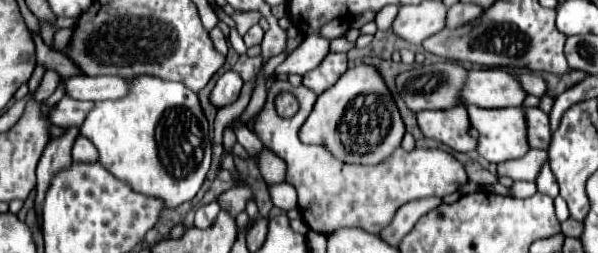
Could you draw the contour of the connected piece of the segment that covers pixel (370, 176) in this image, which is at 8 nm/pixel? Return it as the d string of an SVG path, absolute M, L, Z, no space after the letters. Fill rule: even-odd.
M275 80L267 94L265 108L255 120L255 130L261 142L287 162L287 182L295 186L299 196L299 210L313 232L329 234L339 228L361 228L369 234L377 234L391 222L395 210L405 202L429 196L443 198L457 192L457 188L467 182L463 166L443 150L413 148L411 152L405 152L403 148L397 148L383 164L357 166L339 162L323 146L303 144L297 134L303 126L303 120L313 110L315 100L317 94L309 88L293 88L287 80ZM281 92L291 92L299 102L299 110L291 118L277 114L275 98Z

